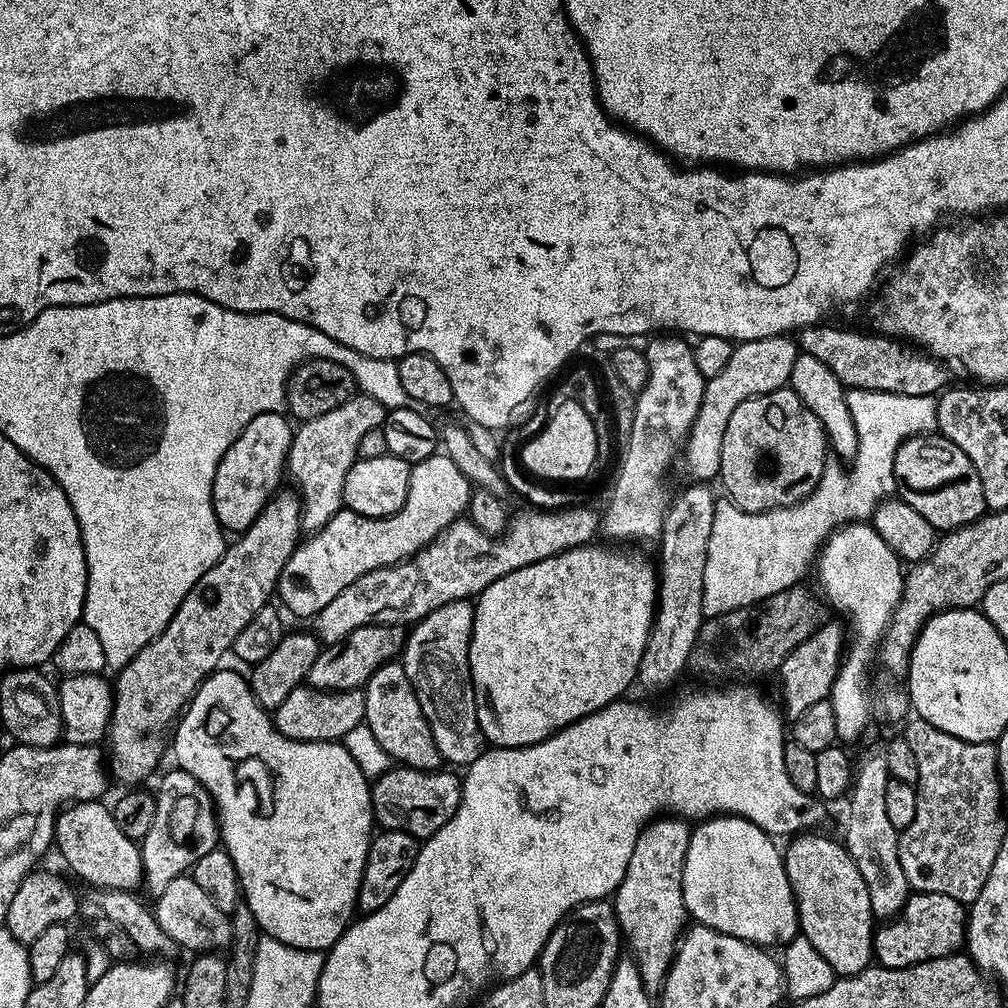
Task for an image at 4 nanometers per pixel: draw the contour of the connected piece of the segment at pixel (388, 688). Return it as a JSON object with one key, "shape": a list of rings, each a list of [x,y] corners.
{"shape":[[[393,662],[383,664],[368,679],[364,685],[364,718],[373,731],[374,738],[378,740],[386,754],[397,765],[406,768],[421,768],[423,772],[435,772],[441,767],[440,751],[434,742],[434,734],[428,725],[426,714],[422,714],[422,706],[414,694],[414,686],[410,678],[406,678],[403,663]]]}

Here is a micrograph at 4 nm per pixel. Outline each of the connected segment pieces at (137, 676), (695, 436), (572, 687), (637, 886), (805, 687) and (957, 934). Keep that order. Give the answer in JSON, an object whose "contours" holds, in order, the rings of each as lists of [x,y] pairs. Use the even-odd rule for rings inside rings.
{"contours":[[[[285,490],[277,491],[275,495],[273,495],[267,506],[258,514],[258,518],[254,518],[254,522],[251,526],[244,532],[239,533],[239,535],[233,539],[236,540],[233,544],[231,541],[231,543],[225,547],[220,561],[218,561],[210,570],[206,570],[206,574],[202,574],[200,583],[194,585],[190,590],[190,594],[186,594],[186,598],[182,598],[182,606],[178,606],[178,610],[174,610],[174,618],[170,618],[170,622],[166,626],[166,630],[162,634],[158,634],[158,638],[154,638],[149,642],[149,644],[142,646],[142,650],[138,650],[138,654],[134,654],[134,658],[130,658],[130,662],[126,667],[119,669],[119,671],[115,673],[116,680],[114,679],[114,691],[112,694],[112,717],[108,723],[108,731],[106,733],[106,745],[108,744],[108,748],[106,747],[106,764],[110,769],[110,776],[113,781],[121,780],[122,783],[128,784],[124,786],[143,785],[140,783],[142,783],[143,780],[159,766],[160,759],[163,758],[164,752],[166,756],[166,736],[164,740],[164,736],[160,732],[167,730],[168,723],[170,723],[170,728],[173,721],[183,713],[188,701],[192,699],[196,689],[199,688],[200,683],[221,667],[220,659],[222,659],[224,655],[227,657],[229,653],[231,653],[234,638],[238,638],[238,634],[242,634],[242,630],[246,630],[246,626],[250,622],[250,618],[254,618],[254,614],[258,614],[258,610],[269,607],[271,600],[268,599],[270,599],[271,596],[273,599],[274,593],[277,591],[282,570],[286,566],[286,562],[290,562],[290,558],[294,554],[297,544],[301,543],[302,540],[300,497],[295,491],[284,491]],[[204,588],[210,595],[212,595],[212,601],[210,601],[209,604],[204,601]]],[[[788,334],[746,340],[733,347],[730,362],[726,362],[726,367],[719,374],[714,374],[714,378],[706,381],[698,418],[694,418],[682,448],[682,460],[684,456],[684,464],[693,481],[712,482],[719,477],[722,434],[726,434],[726,422],[730,422],[730,414],[734,414],[734,410],[738,410],[738,406],[750,398],[785,387],[790,370],[794,370],[797,355],[797,341]]],[[[600,542],[584,544],[581,548],[571,548],[565,552],[559,552],[556,556],[546,558],[542,562],[522,566],[522,570],[514,570],[498,578],[498,582],[486,586],[486,590],[474,600],[476,613],[468,655],[472,685],[476,691],[478,722],[485,741],[497,748],[525,748],[550,738],[566,725],[578,722],[578,718],[586,718],[586,714],[594,714],[594,710],[602,710],[602,706],[621,699],[627,693],[624,691],[631,684],[635,685],[640,675],[642,650],[646,650],[652,620],[656,616],[657,591],[658,568],[653,561],[651,564],[646,557],[635,556],[632,552],[615,552],[612,548],[603,548]]],[[[671,814],[657,818],[646,825],[638,834],[638,842],[634,842],[634,854],[630,854],[630,866],[626,866],[624,881],[614,893],[614,907],[616,920],[625,941],[632,943],[631,959],[635,960],[638,970],[642,974],[642,982],[649,993],[659,993],[664,986],[664,980],[672,965],[678,941],[685,931],[684,920],[689,919],[688,908],[684,905],[684,887],[682,874],[686,862],[686,850],[692,837],[692,828],[687,819]]],[[[821,623],[819,630],[810,634],[810,638],[802,642],[802,646],[794,646],[794,650],[790,650],[788,657],[780,663],[779,703],[782,705],[783,715],[789,721],[796,720],[798,714],[803,714],[809,706],[815,706],[817,702],[827,700],[832,695],[832,687],[840,673],[840,665],[846,651],[846,628],[843,623],[828,623]]],[[[912,892],[895,918],[881,923],[872,938],[874,960],[882,968],[905,968],[918,962],[951,956],[965,947],[968,918],[965,905],[950,894]]]]}

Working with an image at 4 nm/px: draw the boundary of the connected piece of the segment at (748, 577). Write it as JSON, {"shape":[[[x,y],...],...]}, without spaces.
{"shape":[[[857,388],[847,389],[847,393],[850,414],[858,430],[858,450],[856,457],[850,461],[849,468],[852,469],[849,472],[844,469],[847,467],[843,463],[829,462],[824,466],[818,486],[808,497],[799,504],[775,508],[769,512],[744,512],[734,503],[717,503],[710,530],[706,575],[702,578],[705,617],[721,616],[739,608],[748,608],[782,590],[797,587],[803,581],[800,579],[803,578],[804,571],[813,567],[820,549],[836,529],[844,527],[845,524],[867,521],[876,511],[876,505],[881,500],[889,499],[897,491],[894,454],[898,454],[900,443],[912,436],[923,436],[937,431],[936,396],[906,398],[898,394],[882,394]]]}

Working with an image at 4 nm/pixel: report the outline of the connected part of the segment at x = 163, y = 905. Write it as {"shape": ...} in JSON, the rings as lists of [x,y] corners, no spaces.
{"shape":[[[185,874],[174,878],[174,882],[170,882],[170,886],[166,886],[166,890],[162,890],[162,894],[155,897],[154,911],[158,918],[158,926],[162,926],[162,930],[166,930],[166,934],[181,949],[189,948],[189,953],[216,952],[231,945],[230,916],[214,906],[213,899],[198,886],[191,875]]]}

